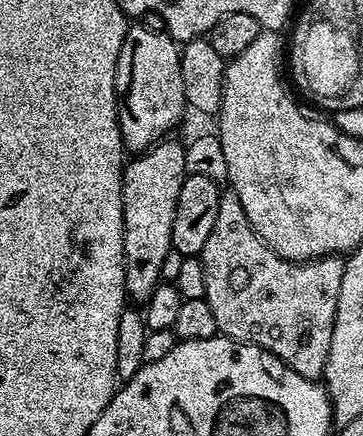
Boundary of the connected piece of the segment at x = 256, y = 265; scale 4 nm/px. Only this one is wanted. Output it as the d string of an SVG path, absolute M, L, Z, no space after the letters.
M232 187L222 192L215 227L207 243L203 243L199 256L203 263L203 279L207 279L204 299L215 315L220 336L257 345L304 377L317 379L324 374L327 355L331 351L331 331L335 327L339 287L345 270L344 256L318 257L300 263L283 259L261 242L261 237L247 219L247 211L243 211L243 203L239 203L239 195L235 195Z

